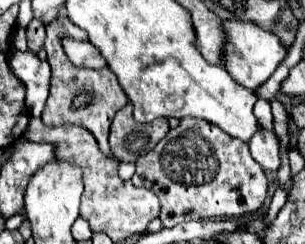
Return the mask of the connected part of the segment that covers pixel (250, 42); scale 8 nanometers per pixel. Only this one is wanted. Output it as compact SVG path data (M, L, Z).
M227 20L225 22L225 32L231 38L229 40L231 44L227 46L225 70L233 76L233 80L237 80L239 84L243 84L249 90L255 90L257 86L267 82L267 78L281 66L281 62L287 56L287 46L281 44L281 40L273 32L267 32L267 30L257 28L253 24Z

